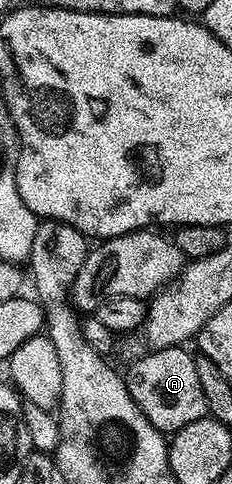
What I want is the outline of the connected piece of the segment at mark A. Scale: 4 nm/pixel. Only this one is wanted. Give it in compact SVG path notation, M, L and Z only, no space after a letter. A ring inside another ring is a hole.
M182 345L164 350L151 350L143 354L125 370L127 391L131 399L145 412L145 420L164 435L176 434L185 424L208 417L205 392L201 392L201 379L197 376L196 355L183 350Z

